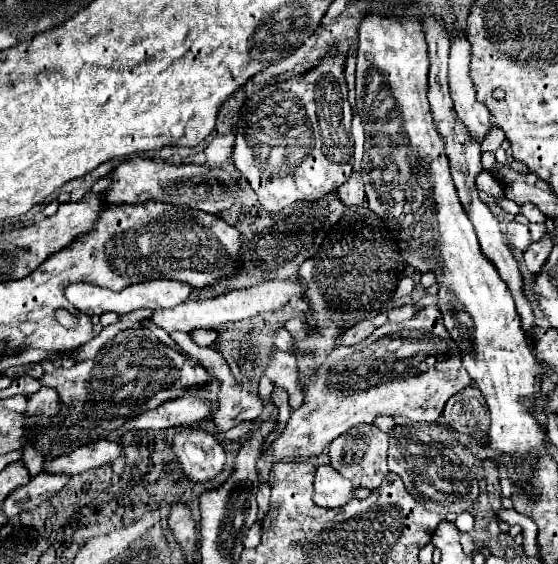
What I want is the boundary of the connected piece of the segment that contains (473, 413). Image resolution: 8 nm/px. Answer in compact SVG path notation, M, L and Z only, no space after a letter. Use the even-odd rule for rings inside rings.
M474 385L450 397L444 407L444 419L458 433L466 433L472 437L480 437L490 429L486 401L482 401L482 393L478 393Z

